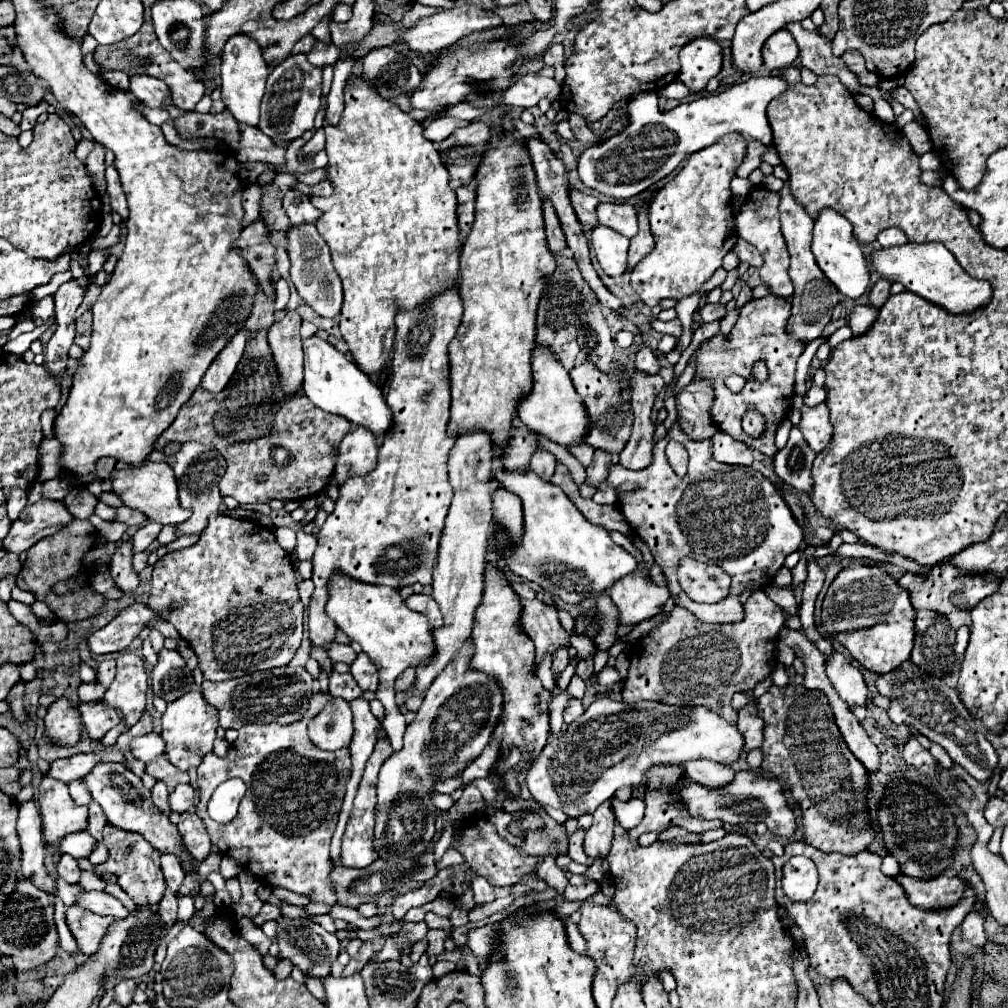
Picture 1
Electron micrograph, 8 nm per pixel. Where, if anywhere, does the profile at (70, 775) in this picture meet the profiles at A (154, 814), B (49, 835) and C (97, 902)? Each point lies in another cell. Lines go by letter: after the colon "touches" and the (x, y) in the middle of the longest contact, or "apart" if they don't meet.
A: touches (93, 768)
B: touches (57, 779)
C: apart

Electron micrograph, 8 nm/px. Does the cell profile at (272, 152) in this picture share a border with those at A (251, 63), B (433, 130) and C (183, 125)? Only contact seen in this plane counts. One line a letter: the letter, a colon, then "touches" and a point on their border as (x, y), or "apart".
A: touches (247, 123)
B: apart
C: touches (239, 136)

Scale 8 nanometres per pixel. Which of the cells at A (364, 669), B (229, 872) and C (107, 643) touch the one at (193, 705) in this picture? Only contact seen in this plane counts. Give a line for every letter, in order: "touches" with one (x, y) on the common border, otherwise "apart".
A: apart
B: apart
C: apart

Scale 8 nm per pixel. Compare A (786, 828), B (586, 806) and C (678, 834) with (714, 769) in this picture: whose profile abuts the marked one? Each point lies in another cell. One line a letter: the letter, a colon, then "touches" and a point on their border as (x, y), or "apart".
A: touches (710, 788)
B: touches (707, 759)
C: apart

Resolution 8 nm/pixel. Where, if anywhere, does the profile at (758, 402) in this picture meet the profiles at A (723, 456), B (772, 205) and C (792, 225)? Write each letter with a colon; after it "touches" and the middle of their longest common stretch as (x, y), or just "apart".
A: touches (735, 439)
B: touches (780, 296)
C: touches (787, 324)

